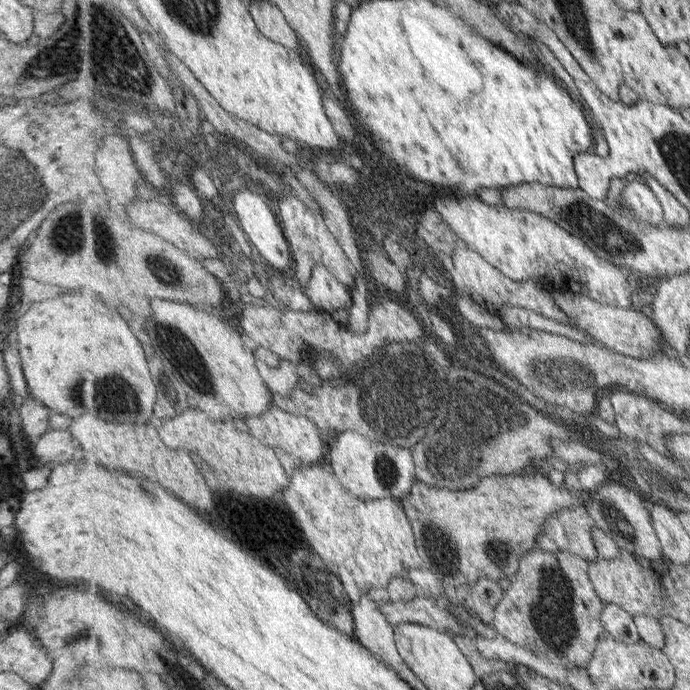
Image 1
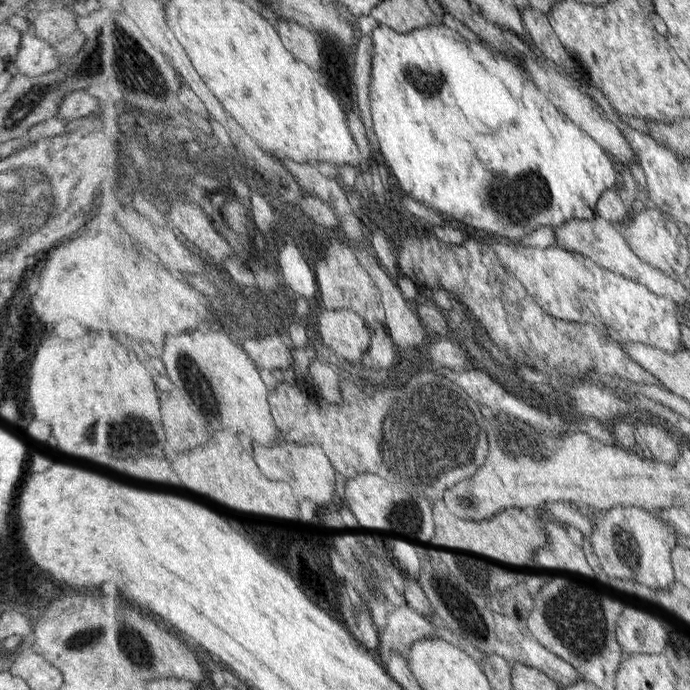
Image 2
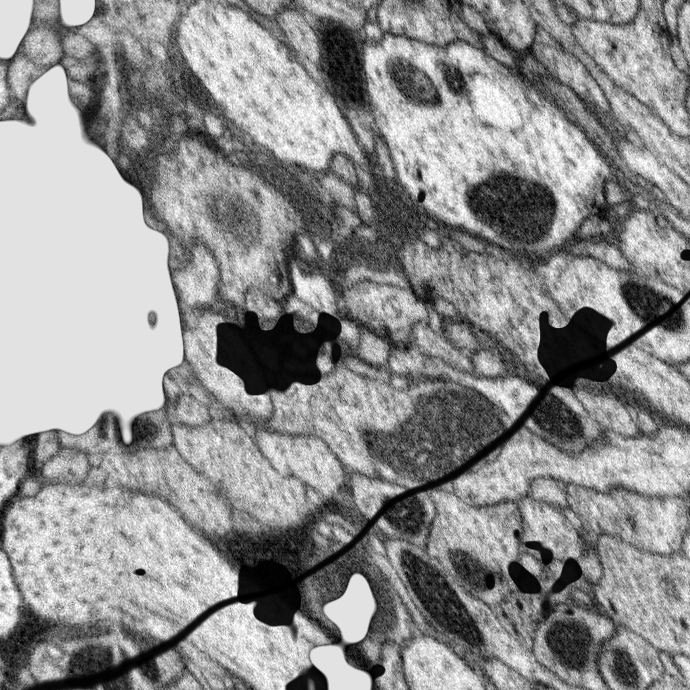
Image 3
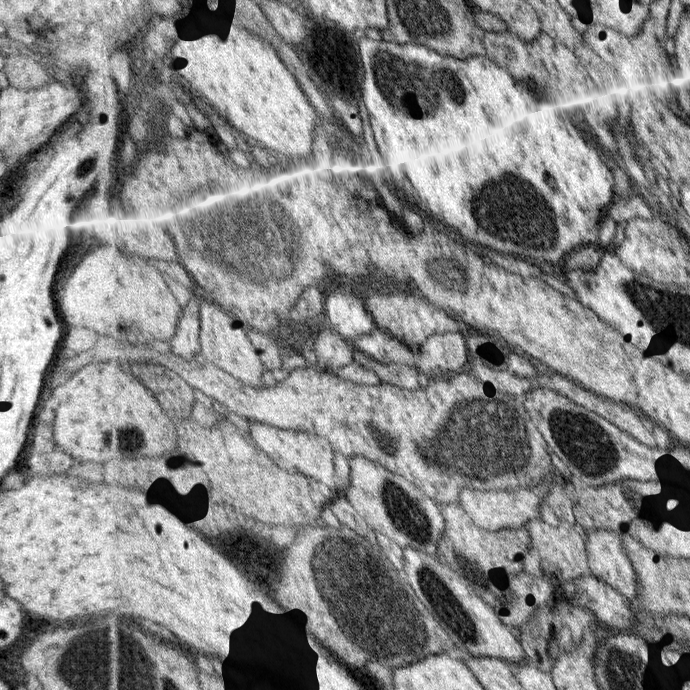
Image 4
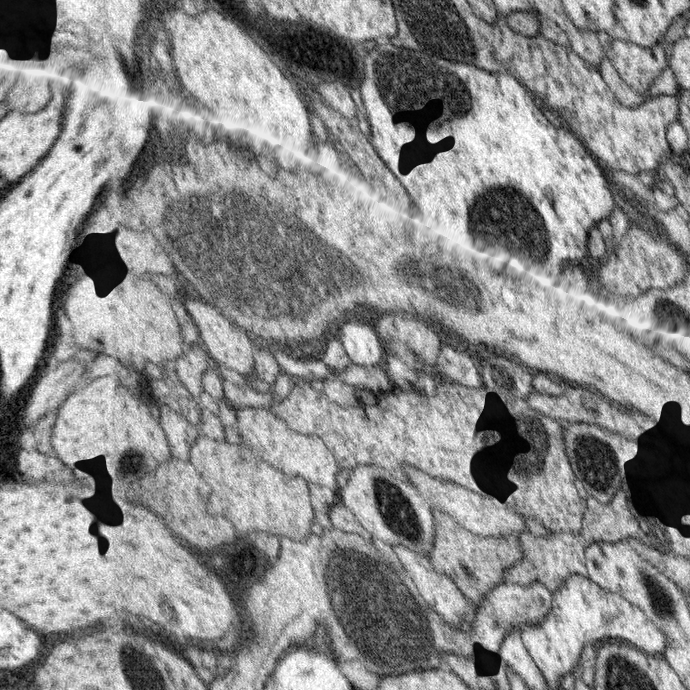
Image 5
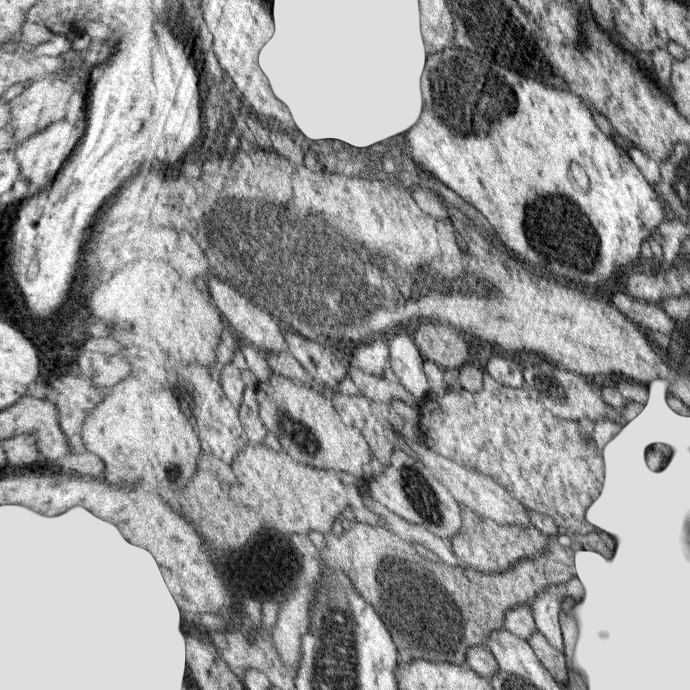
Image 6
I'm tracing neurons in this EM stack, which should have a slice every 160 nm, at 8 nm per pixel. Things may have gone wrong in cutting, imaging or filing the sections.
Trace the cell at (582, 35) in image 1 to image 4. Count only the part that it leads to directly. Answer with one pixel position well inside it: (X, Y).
(641, 63)

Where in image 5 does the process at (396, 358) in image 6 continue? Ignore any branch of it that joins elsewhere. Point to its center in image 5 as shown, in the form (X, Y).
(362, 343)

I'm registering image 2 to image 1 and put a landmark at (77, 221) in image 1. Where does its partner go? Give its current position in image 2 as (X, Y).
(95, 242)

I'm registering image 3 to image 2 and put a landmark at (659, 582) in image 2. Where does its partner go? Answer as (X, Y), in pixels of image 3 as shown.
(661, 556)

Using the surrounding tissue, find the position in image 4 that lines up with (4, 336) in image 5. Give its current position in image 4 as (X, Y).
(5, 332)

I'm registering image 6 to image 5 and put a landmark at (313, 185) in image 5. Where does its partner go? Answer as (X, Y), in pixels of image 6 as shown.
(347, 176)

